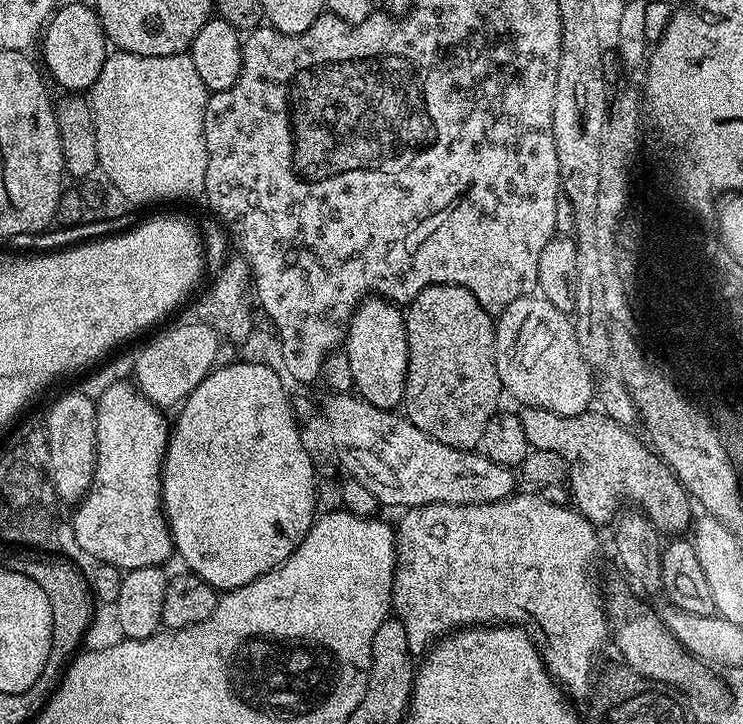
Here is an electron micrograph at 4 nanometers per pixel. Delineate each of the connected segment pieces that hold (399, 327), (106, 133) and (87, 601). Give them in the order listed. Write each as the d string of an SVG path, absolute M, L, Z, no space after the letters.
M375 294L360 301L353 314L349 340L350 374L355 387L364 390L374 406L396 410L403 405L408 373L408 335L404 312L391 300Z
M119 50L109 51L102 74L92 83L90 89L90 107L94 118L94 134L98 134L98 168L106 178L112 177L116 185L128 196L135 200L144 200L148 206L155 206L159 200L180 200L183 196L199 197L204 190L206 178L206 166L208 165L208 151L206 150L206 138L204 137L204 119L206 118L206 106L209 98L208 87L198 78L198 70L194 70L194 62L191 55L174 54L173 56L143 56L142 54L130 54Z
M20 560L14 564L15 571L26 574L46 590L46 598L50 598L52 611L52 645L50 650L68 650L65 658L60 660L58 668L67 669L70 661L77 655L80 643L92 624L92 604L94 597L89 581L76 568L68 564L51 564L48 560Z

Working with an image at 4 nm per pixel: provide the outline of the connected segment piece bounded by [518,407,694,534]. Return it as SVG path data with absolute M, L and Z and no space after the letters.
M521 407L518 415L522 422L522 430L526 433L529 449L550 450L566 462L568 467L566 484L570 489L571 503L576 511L581 512L589 522L597 526L608 523L608 525L611 525L618 512L616 507L625 500L628 506L635 506L647 516L661 533L684 534L689 531L694 520L694 515L692 516L693 501L685 492L684 485L676 479L671 468L656 455L655 451L643 439L640 441L632 433L631 427L614 422L614 418L604 415L599 410L563 416L541 408Z

